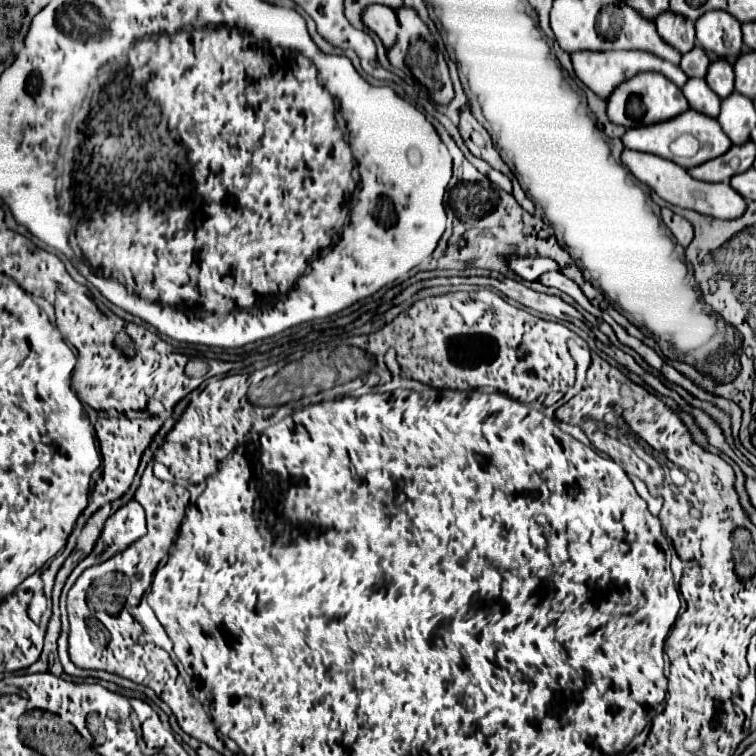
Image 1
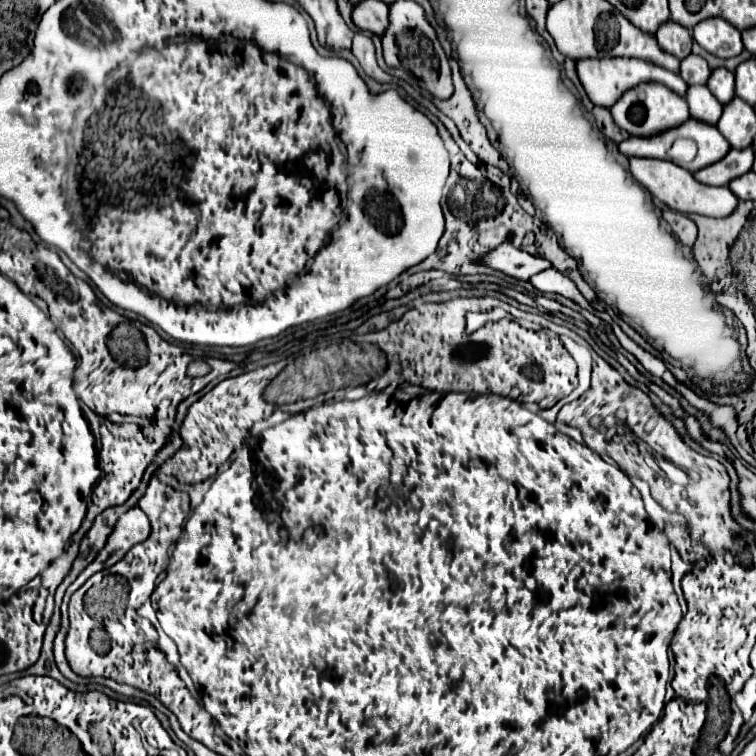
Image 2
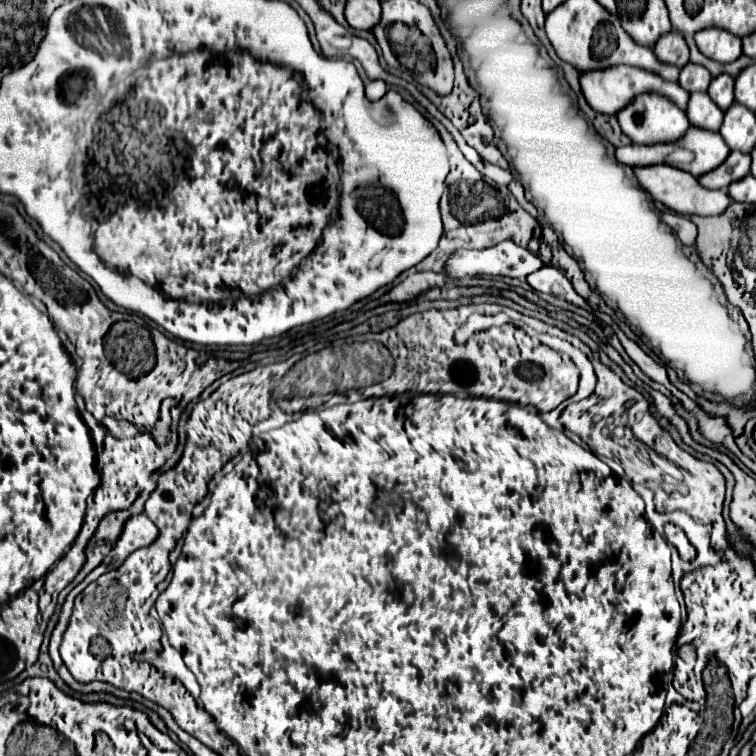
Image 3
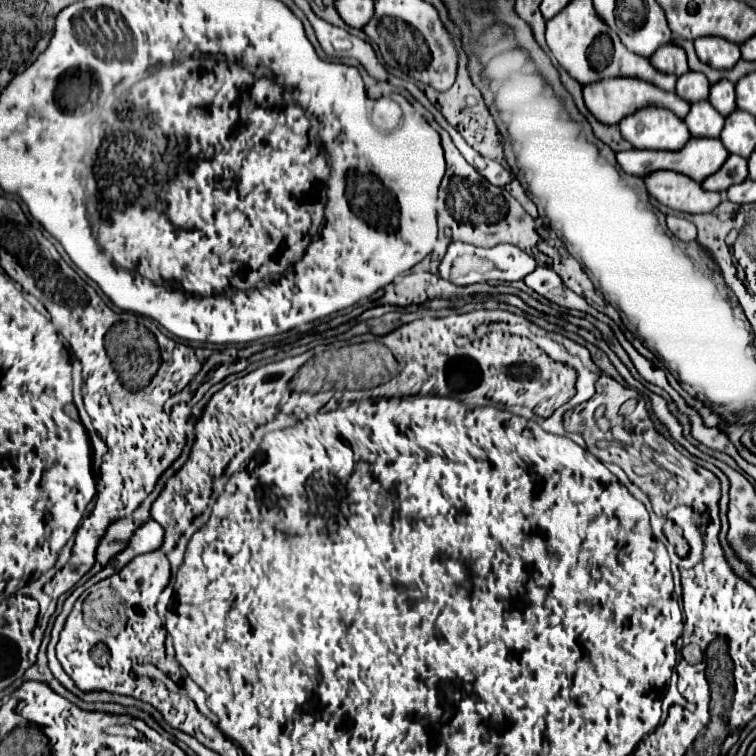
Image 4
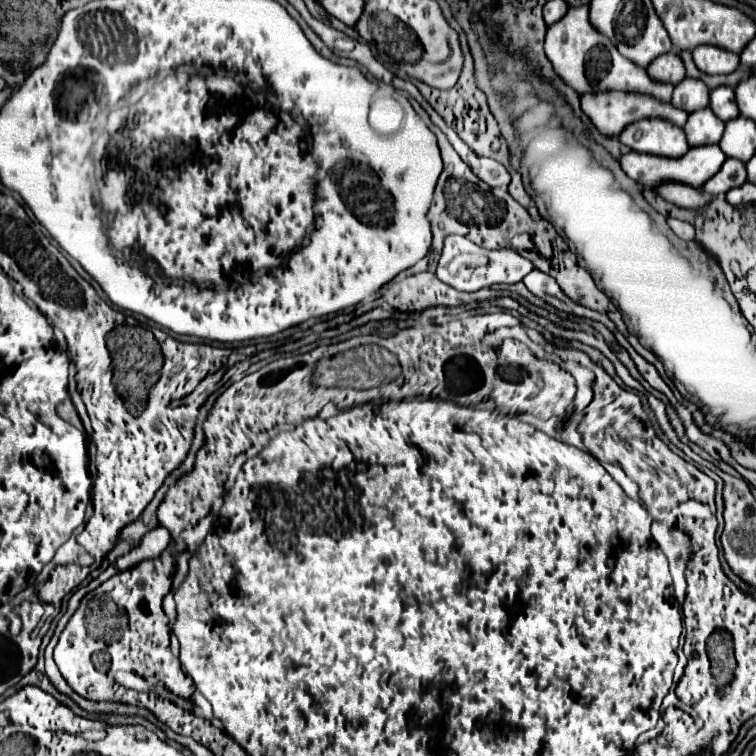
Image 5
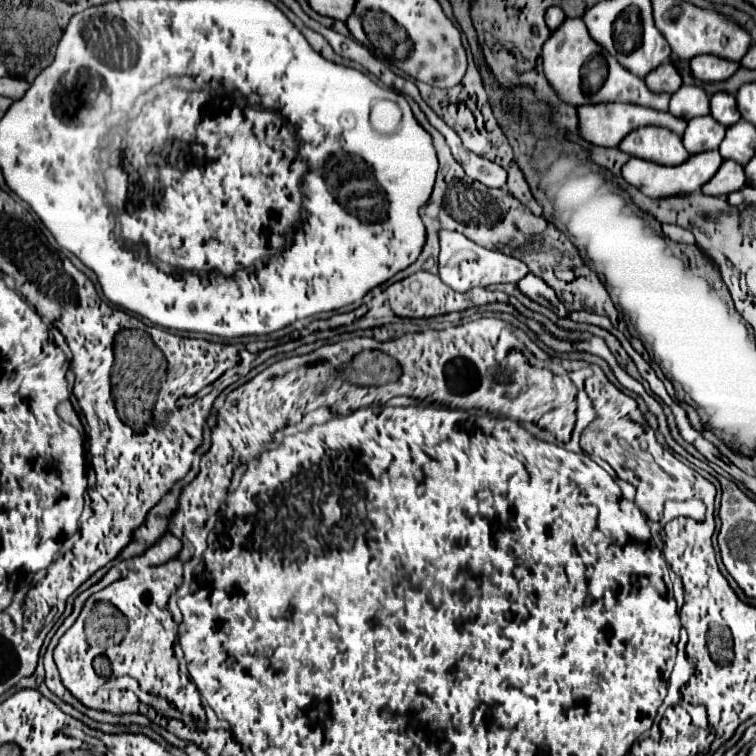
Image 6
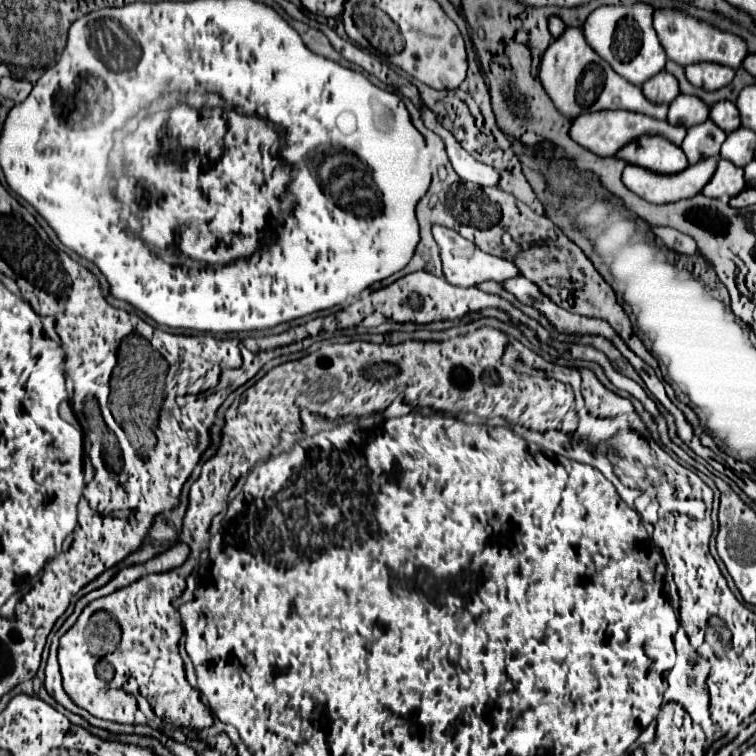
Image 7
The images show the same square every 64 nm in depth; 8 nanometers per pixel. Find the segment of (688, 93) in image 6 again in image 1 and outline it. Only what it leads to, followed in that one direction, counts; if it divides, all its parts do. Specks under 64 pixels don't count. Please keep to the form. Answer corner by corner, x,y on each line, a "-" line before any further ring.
696,46
692,52
684,54
682,62
680,62
680,68
684,70
684,74
688,78
704,78
708,72
708,66
710,66
710,60
700,46

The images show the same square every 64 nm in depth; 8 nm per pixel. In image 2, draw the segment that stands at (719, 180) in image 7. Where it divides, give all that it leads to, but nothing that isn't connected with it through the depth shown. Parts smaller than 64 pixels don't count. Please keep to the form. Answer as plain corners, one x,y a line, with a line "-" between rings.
730,150
718,164
712,164
700,172
694,174
694,178
702,184
712,184
712,186
728,186
730,180
746,174
752,168
754,160
754,150

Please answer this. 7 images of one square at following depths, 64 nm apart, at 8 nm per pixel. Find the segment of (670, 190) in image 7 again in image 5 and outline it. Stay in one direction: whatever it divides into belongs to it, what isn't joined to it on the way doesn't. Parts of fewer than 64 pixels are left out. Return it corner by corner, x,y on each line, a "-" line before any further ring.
700,146
700,148
690,148
686,156
682,156
680,160
668,160
668,158
660,158
660,156
644,156
644,154
636,154
630,152
626,156
622,156
620,166
626,172
628,178
632,178
634,182
638,182
642,188
658,188
664,182
680,182
686,186
692,186
696,190
702,190
704,182
710,180
718,168
724,164
726,156
724,152
720,152
720,146

